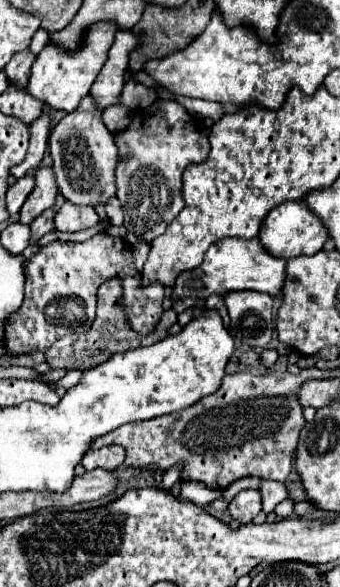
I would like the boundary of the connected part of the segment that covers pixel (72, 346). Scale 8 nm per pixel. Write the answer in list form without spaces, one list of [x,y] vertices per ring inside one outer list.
[[[110,279],[104,281],[98,289],[98,315],[96,321],[92,325],[92,329],[84,335],[64,335],[64,339],[58,339],[46,353],[46,363],[52,369],[78,369],[78,371],[86,371],[92,369],[104,361],[108,361],[114,353],[120,351],[128,351],[128,349],[136,349],[142,345],[152,345],[156,341],[162,341],[168,335],[168,327],[172,327],[176,323],[176,313],[172,309],[164,311],[164,317],[160,321],[160,325],[156,327],[156,331],[152,331],[152,335],[132,335],[132,331],[128,331],[128,323],[124,323],[124,309],[120,307],[120,295],[122,295],[122,287],[120,287],[120,279]]]

